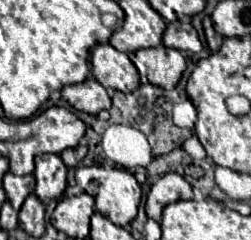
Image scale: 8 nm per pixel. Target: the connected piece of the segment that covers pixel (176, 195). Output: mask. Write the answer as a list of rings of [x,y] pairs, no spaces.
[[[168,172],[158,178],[158,182],[152,184],[148,192],[148,202],[146,202],[146,214],[148,218],[160,222],[162,220],[162,210],[178,200],[192,200],[192,186],[186,182],[184,176],[176,172]]]

